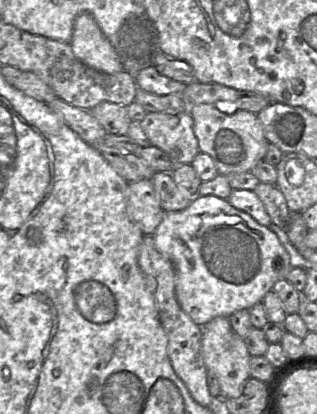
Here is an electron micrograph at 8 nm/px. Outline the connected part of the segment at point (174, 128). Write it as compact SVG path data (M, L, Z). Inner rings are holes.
M148 112L140 125L150 145L164 151L175 167L191 164L200 152L194 133L194 121L188 112Z

